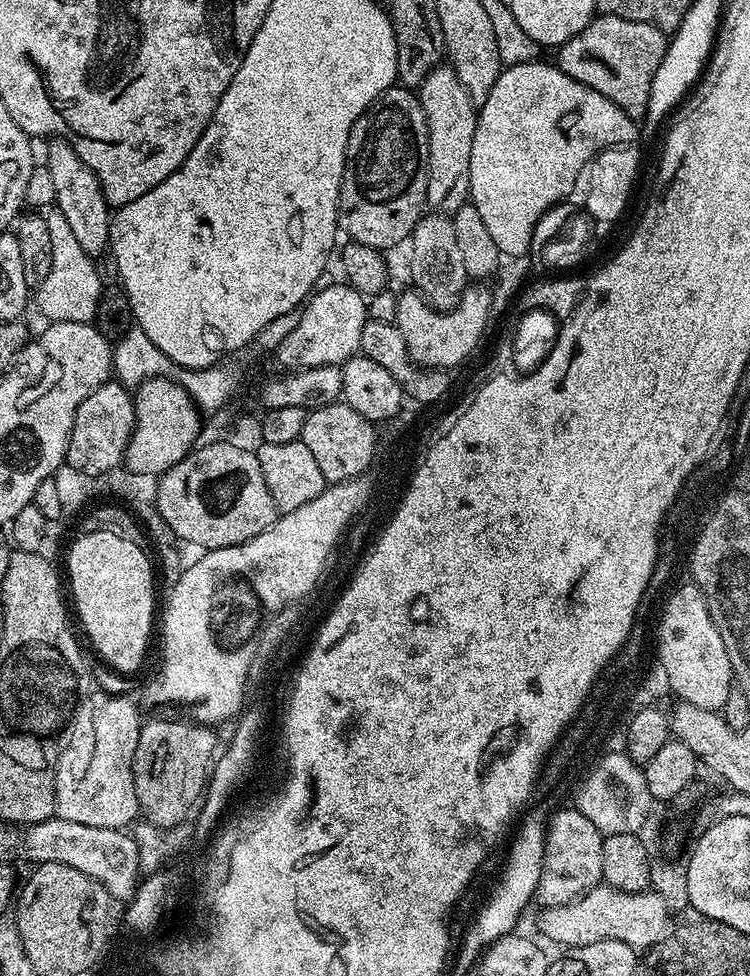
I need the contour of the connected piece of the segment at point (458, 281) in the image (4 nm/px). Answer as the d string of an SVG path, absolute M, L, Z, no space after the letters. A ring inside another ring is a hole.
M425 214L412 231L412 280L415 291L424 301L441 312L450 312L460 303L470 284L466 274L466 262L462 262L462 250L458 250L458 238L454 238L454 226L444 214Z

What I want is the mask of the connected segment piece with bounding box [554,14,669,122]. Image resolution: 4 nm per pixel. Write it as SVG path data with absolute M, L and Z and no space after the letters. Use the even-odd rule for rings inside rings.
M597 15L581 32L559 45L555 63L574 82L598 90L614 102L626 115L637 122L643 121L650 103L651 83L658 73L667 52L669 37L662 30L646 22L630 22L626 18Z

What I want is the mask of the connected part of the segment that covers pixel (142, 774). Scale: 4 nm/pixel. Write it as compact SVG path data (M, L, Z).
M156 724L152 732L145 731L140 737L142 754L132 761L134 786L140 811L154 827L165 829L178 826L187 821L201 803L205 780L210 772L208 743L212 736L207 727L191 727L187 728L184 724Z

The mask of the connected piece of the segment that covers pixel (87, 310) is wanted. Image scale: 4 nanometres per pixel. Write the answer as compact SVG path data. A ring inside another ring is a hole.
M52 210L47 213L48 225L50 226L50 272L34 292L34 304L40 307L40 312L45 316L48 322L82 322L83 324L95 321L96 313L99 310L99 304L102 295L100 288L100 276L96 273L93 259L82 250L78 238L74 238L74 230L70 230L70 222L62 218L58 210Z

